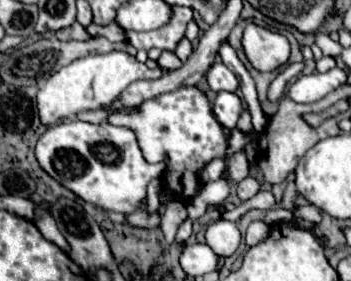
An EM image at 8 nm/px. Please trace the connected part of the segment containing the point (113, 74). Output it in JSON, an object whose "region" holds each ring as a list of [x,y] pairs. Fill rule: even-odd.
{"region":[[[109,52],[101,56],[79,58],[69,66],[61,68],[57,74],[53,74],[47,80],[47,84],[39,90],[37,104],[39,104],[41,124],[53,126],[67,116],[79,114],[81,110],[97,110],[101,106],[109,106],[111,100],[117,100],[121,92],[135,80],[153,80],[159,76],[163,76],[161,68],[151,70],[127,52]]]}

